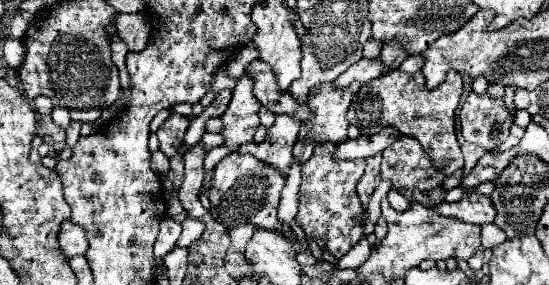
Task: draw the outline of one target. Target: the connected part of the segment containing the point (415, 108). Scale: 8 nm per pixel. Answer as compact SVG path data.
M393 70L373 80L369 86L361 86L361 90L353 96L347 118L351 124L357 124L365 134L371 134L377 128L377 124L399 128L403 136L419 140L419 144L425 148L435 166L441 168L447 176L451 176L455 170L463 168L463 156L455 136L455 110L461 92L463 76L453 70L449 70L445 82L433 90L425 88L425 76L421 76L421 72L407 74L401 70Z

